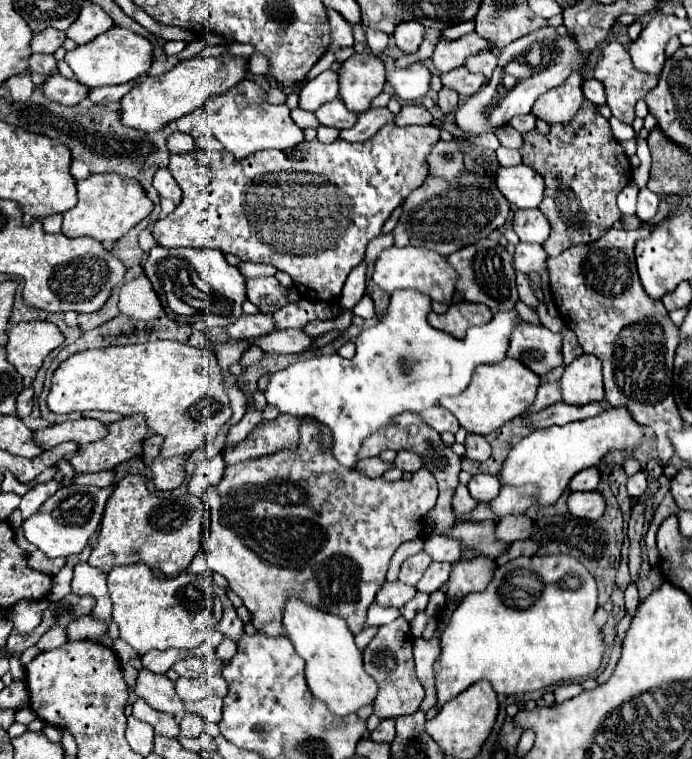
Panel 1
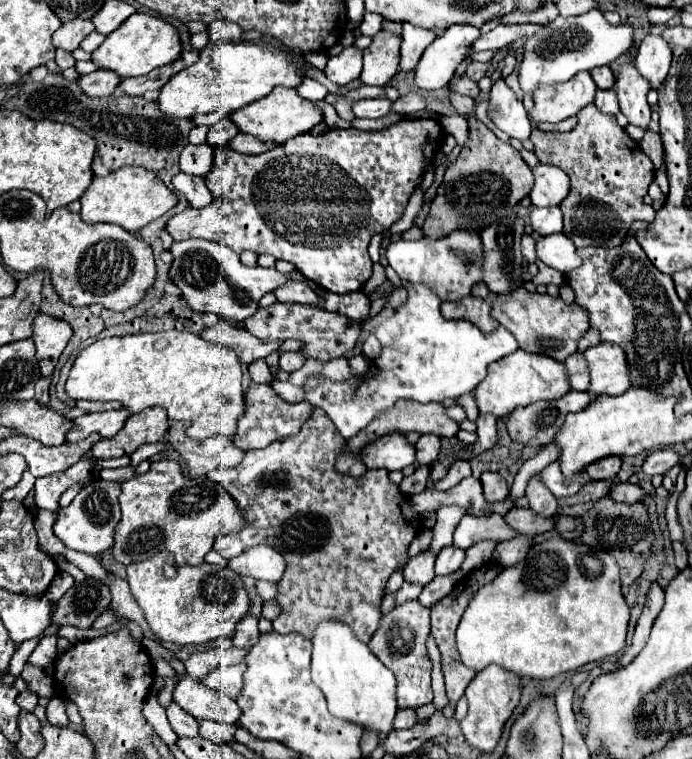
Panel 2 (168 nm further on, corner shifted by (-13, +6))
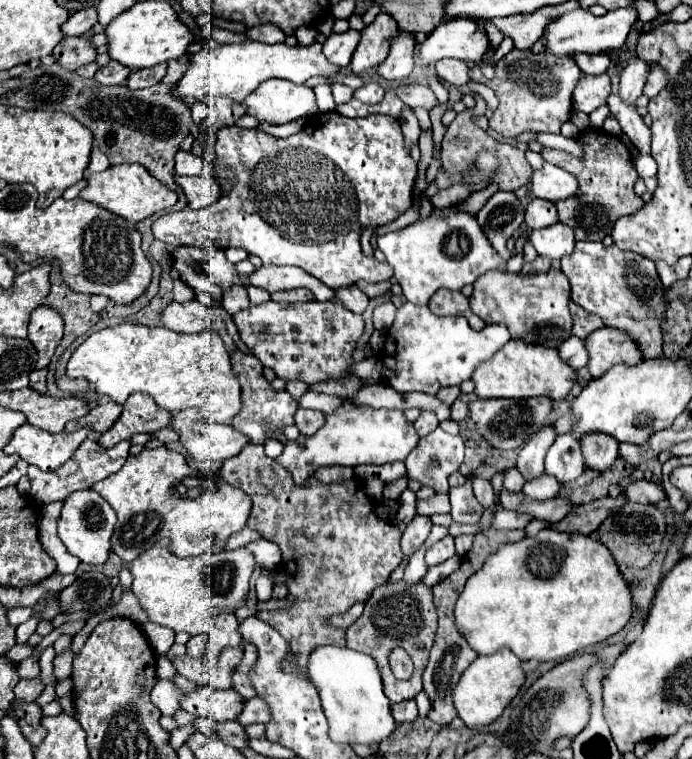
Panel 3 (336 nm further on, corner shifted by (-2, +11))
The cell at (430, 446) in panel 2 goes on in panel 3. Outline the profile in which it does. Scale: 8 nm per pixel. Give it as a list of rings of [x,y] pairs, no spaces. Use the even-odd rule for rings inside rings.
[[[422,412],[422,414],[420,414],[420,418],[414,422],[414,428],[416,428],[418,436],[420,436],[420,438],[424,438],[426,434],[430,434],[432,430],[436,430],[436,428],[438,428],[438,420],[436,420],[436,416],[434,416],[434,414]]]

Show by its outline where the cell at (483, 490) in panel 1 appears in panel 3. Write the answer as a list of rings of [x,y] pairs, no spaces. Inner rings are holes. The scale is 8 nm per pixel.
[[[470,476],[470,482],[472,482],[474,496],[478,498],[478,502],[480,502],[484,508],[492,508],[492,506],[494,506],[494,490],[492,490],[490,480],[480,478],[480,476]]]

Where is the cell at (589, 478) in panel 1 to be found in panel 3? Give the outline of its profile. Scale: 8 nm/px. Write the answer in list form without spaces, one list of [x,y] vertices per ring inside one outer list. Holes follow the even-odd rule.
[[[588,434],[588,438],[580,440],[584,464],[590,470],[604,472],[618,458],[618,442],[608,438],[608,434]]]

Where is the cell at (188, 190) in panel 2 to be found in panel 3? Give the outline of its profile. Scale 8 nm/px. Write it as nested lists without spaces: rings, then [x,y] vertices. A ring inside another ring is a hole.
[[[174,176],[174,182],[182,188],[188,206],[192,210],[200,210],[216,202],[220,198],[220,186],[216,184],[214,178],[204,178],[204,176]]]

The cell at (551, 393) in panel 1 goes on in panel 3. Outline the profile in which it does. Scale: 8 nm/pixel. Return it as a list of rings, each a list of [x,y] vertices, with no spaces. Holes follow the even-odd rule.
[[[570,336],[560,348],[560,358],[562,362],[566,362],[570,368],[574,370],[580,370],[586,366],[588,362],[588,352],[586,352],[586,346],[584,346],[584,340],[576,338],[576,336]]]

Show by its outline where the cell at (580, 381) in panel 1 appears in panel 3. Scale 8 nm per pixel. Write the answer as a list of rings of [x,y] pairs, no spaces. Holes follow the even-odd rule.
[[[594,330],[586,338],[586,350],[590,356],[588,370],[592,378],[600,378],[616,364],[636,366],[640,362],[640,350],[636,350],[620,330]]]

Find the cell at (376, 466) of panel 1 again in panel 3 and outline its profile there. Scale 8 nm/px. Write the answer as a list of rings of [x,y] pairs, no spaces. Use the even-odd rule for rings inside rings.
[[[344,400],[344,410],[340,414],[334,414],[332,418],[326,416],[326,424],[312,436],[304,438],[300,436],[294,442],[286,442],[284,452],[276,458],[286,470],[292,472],[292,478],[296,484],[302,484],[308,476],[312,476],[320,466],[360,466],[360,464],[386,464],[386,462],[396,462],[404,460],[412,448],[418,444],[418,434],[410,422],[406,422],[404,414],[398,410],[356,410],[350,400]]]

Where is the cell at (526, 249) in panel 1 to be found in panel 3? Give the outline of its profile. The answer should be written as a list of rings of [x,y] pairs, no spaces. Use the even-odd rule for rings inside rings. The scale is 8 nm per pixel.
[[[556,222],[554,226],[532,230],[530,242],[540,256],[546,256],[550,260],[560,260],[564,256],[570,256],[574,250],[572,230],[568,230],[568,226],[560,222]]]

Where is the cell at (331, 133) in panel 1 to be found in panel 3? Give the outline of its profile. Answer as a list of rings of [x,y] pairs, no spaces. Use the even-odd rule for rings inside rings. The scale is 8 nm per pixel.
[[[332,84],[332,96],[334,96],[334,104],[344,104],[352,98],[352,88],[344,86],[344,84]]]

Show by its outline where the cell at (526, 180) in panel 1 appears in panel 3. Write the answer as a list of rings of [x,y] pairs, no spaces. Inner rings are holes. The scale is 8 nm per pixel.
[[[544,164],[540,170],[534,170],[528,190],[536,198],[556,202],[576,192],[576,178],[554,164]]]

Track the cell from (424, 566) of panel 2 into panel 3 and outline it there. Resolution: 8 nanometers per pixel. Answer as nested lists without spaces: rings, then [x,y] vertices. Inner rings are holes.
[[[414,516],[414,520],[408,524],[408,528],[402,534],[402,552],[406,558],[410,558],[426,542],[430,528],[432,528],[430,518]]]

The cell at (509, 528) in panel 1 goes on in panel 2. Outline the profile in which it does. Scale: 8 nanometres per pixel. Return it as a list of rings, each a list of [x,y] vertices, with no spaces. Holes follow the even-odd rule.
[[[533,475],[527,483],[527,499],[529,499],[529,507],[543,517],[553,517],[557,511],[557,499],[555,495],[551,495],[551,491],[547,491],[547,487],[543,487],[543,481],[539,479],[539,475]]]

